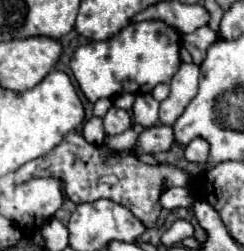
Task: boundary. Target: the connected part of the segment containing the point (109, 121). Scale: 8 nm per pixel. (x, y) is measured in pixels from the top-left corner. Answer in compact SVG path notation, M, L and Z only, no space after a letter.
M111 106L109 112L103 118L103 126L105 126L105 134L107 136L121 134L121 132L125 132L131 126L131 116L129 116L127 110L121 110L121 108Z

